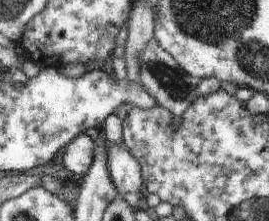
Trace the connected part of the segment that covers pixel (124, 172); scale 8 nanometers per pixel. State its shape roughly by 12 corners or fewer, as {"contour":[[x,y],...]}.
{"contour":[[124,144],[107,148],[107,167],[119,194],[139,201],[139,162]]}

